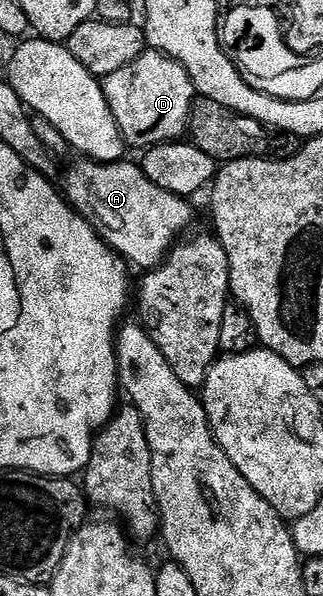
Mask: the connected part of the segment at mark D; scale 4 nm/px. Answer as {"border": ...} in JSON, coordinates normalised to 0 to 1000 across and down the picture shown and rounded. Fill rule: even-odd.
{"border":[[[483,86],[437,89],[418,106],[393,106],[393,112],[322,129],[319,148],[331,180],[356,193],[390,245],[427,243],[427,252],[446,253],[477,243],[557,238],[576,228],[604,151],[591,126],[542,99]]]}

